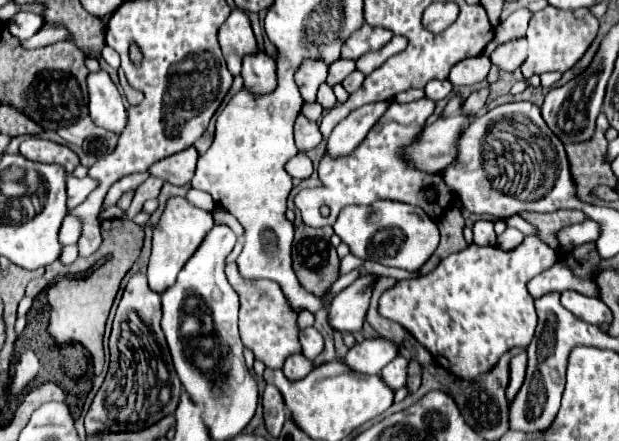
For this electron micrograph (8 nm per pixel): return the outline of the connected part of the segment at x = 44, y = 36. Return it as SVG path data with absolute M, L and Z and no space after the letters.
M46 24L32 38L24 40L22 46L26 46L26 48L42 48L42 46L48 46L48 44L54 44L54 42L62 42L62 40L70 40L70 38L72 38L72 34L64 26Z

